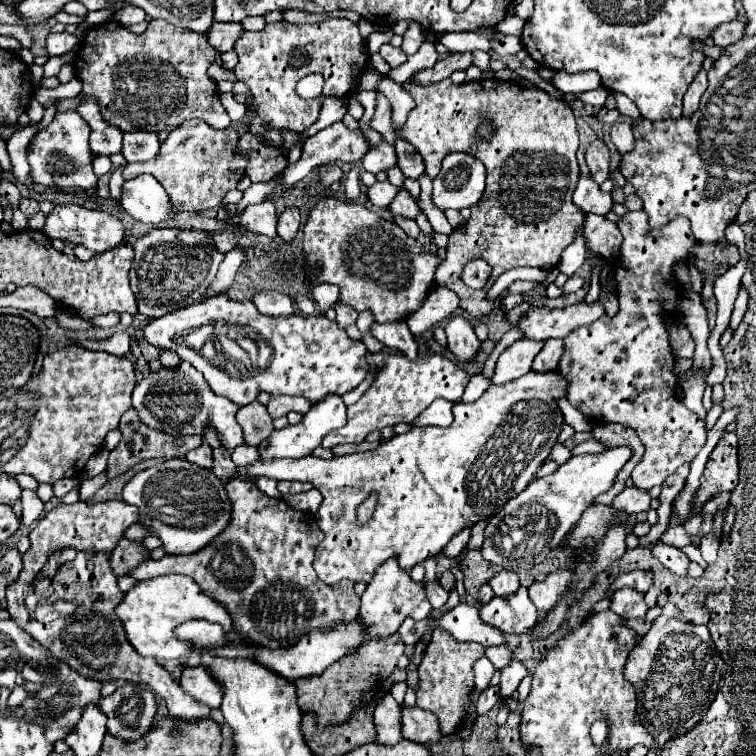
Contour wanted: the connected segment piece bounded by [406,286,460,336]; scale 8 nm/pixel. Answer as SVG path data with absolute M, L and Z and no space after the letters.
M436 286L430 290L424 304L406 318L406 324L414 336L426 332L428 328L444 322L460 308L460 296L450 288Z

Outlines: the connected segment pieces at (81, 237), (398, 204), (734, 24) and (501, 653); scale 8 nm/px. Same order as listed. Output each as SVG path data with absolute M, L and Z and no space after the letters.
M56 204L54 210L48 214L44 232L48 238L60 238L60 240L70 240L74 244L82 244L92 252L106 252L108 248L114 248L122 242L124 236L124 226L118 218L104 210L88 210L78 204Z
M400 190L396 200L390 204L390 212L394 216L402 216L402 218L416 218L418 216L418 206L416 206L416 200L406 192L406 190Z
M732 20L732 22L716 26L712 30L712 40L716 46L728 46L740 40L740 34L744 34L744 24L740 20Z
M488 646L486 648L486 656L494 662L494 666L498 668L498 670L502 670L510 660L512 660L512 656L510 656L510 650L508 650L508 646Z

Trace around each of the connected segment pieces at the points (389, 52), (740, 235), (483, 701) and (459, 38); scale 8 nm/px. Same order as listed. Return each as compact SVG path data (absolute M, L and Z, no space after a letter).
M384 44L384 46L380 46L380 56L382 56L392 68L396 68L396 66L400 66L400 64L404 64L404 62L408 60L406 52L404 52L402 48L392 46L392 44Z
M734 222L734 224L731 224L726 229L725 239L727 242L730 242L732 245L736 245L738 247L741 257L745 258L748 255L745 250L745 235L741 229L741 226L737 222Z
M498 686L486 688L478 700L478 714L486 714L496 702L498 702Z
M476 32L447 33L442 36L442 44L448 48L451 53L473 52L482 50L488 52L491 49L491 42Z

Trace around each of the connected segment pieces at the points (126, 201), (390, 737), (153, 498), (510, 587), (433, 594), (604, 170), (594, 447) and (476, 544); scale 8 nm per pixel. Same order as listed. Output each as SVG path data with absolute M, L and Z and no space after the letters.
M140 174L124 180L120 206L134 218L146 224L158 224L172 218L172 206L162 184L152 174Z
M386 694L382 702L374 710L374 720L376 720L376 742L380 744L398 744L402 740L402 706Z
M170 458L164 466L152 466L138 472L122 490L122 500L140 510L140 524L162 540L162 548L170 556L194 554L206 548L232 520L232 502L224 482L206 468L184 458Z
M502 570L488 584L496 592L496 596L506 596L506 594L512 594L512 592L516 592L520 588L520 578L518 578L516 572Z
M430 582L430 584L426 584L424 588L426 588L428 600L430 600L430 604L432 604L434 610L442 608L442 606L448 602L448 596L450 596L450 594L448 594L448 592L438 584L438 582Z
M594 140L594 142L588 146L588 150L586 150L586 164L588 164L588 168L590 168L592 178L594 178L598 184L602 184L602 182L608 178L608 174L610 174L608 162L610 162L610 156L608 156L606 144L604 144L602 140Z
M593 438L585 441L571 450L572 456L583 454L597 454L605 451L605 446L601 442L594 440Z
M476 522L476 524L472 526L472 536L470 536L468 546L462 550L462 554L460 554L460 556L456 556L456 558L454 558L458 564L464 560L464 556L466 556L466 552L468 552L468 550L476 550L476 548L480 548L480 546L482 546L482 540L484 540L484 528L486 528L486 524L488 524L488 522Z

